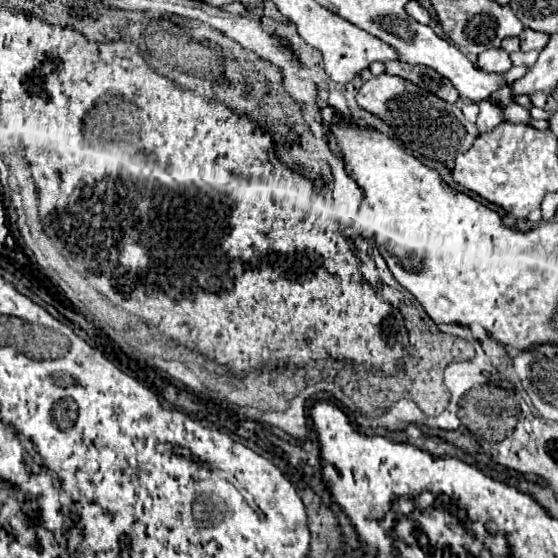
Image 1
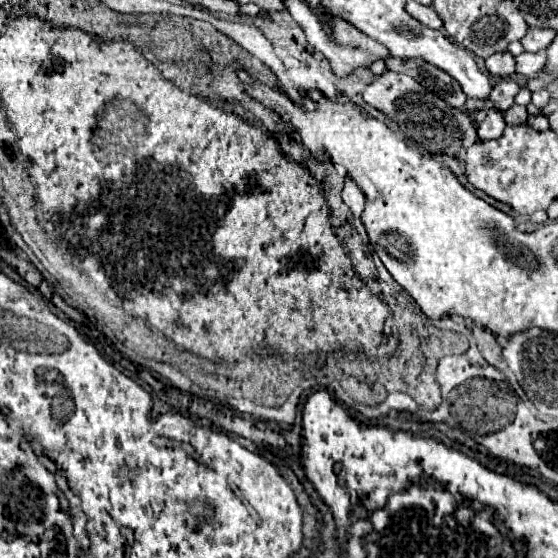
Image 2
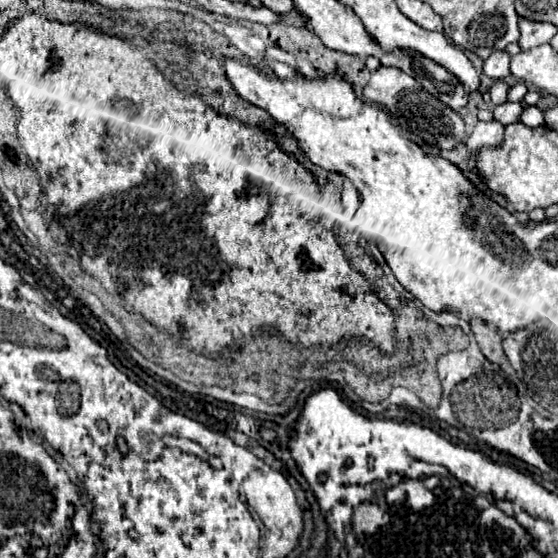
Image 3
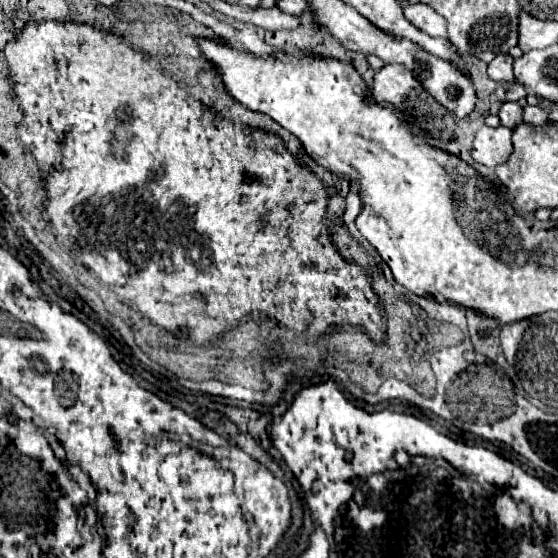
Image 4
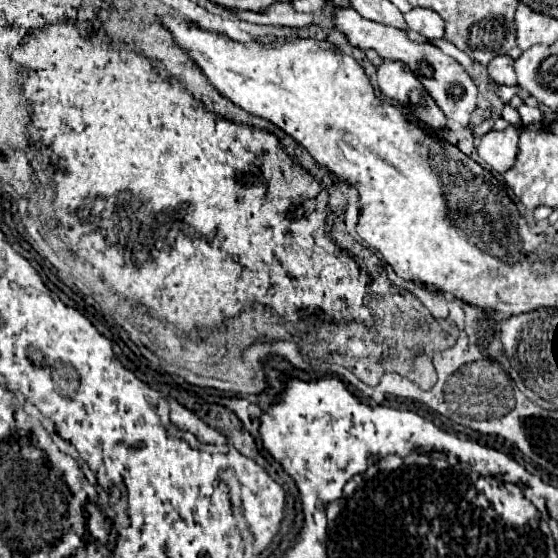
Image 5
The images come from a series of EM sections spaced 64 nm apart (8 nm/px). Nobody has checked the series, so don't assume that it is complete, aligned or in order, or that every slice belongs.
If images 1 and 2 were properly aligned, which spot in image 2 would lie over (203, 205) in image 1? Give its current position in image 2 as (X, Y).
(199, 204)

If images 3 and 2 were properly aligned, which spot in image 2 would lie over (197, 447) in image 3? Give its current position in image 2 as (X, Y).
(194, 445)

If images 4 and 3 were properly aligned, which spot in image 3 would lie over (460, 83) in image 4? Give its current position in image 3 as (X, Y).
(457, 81)

